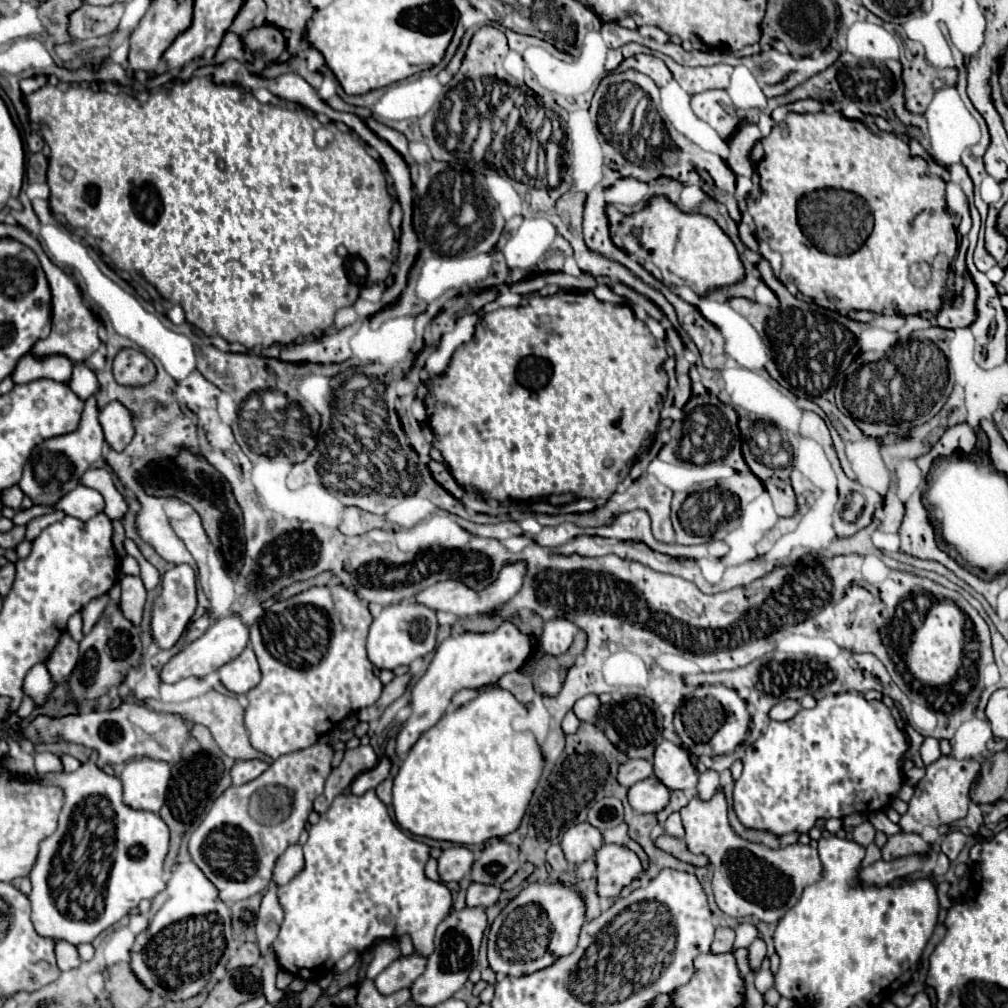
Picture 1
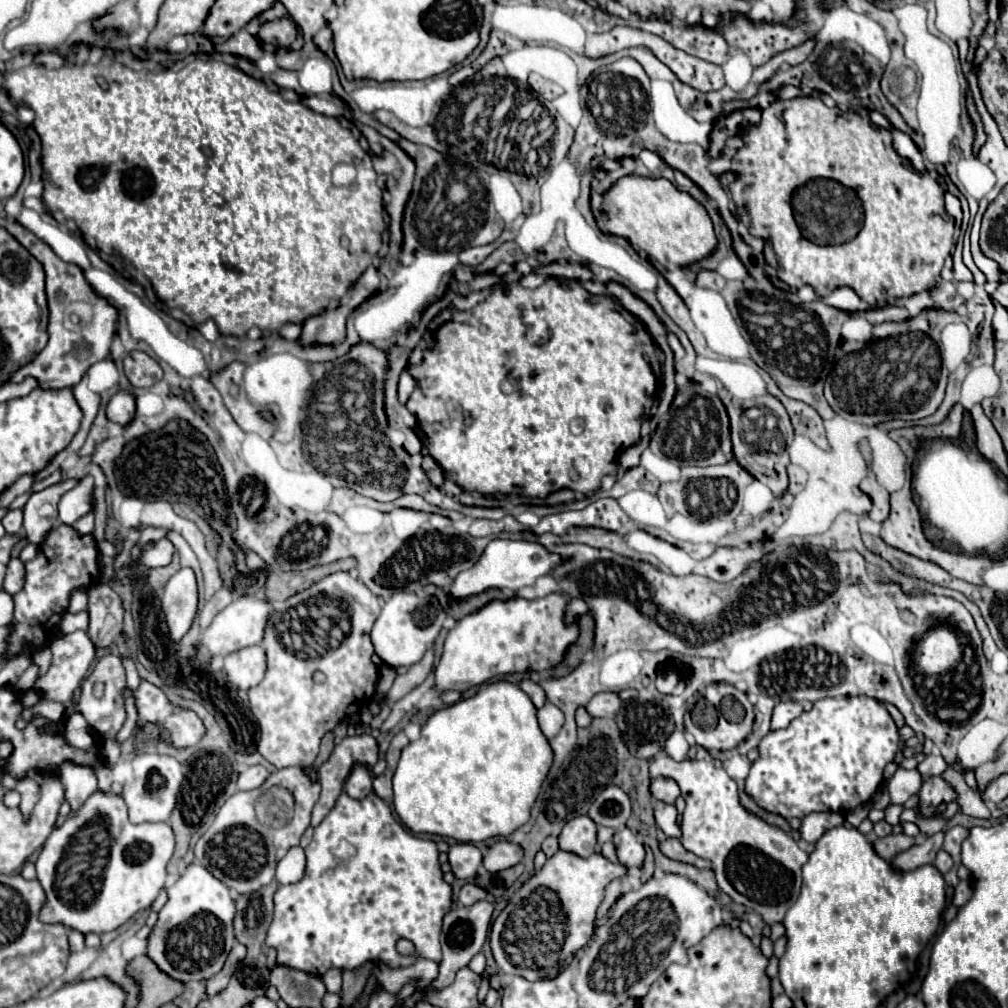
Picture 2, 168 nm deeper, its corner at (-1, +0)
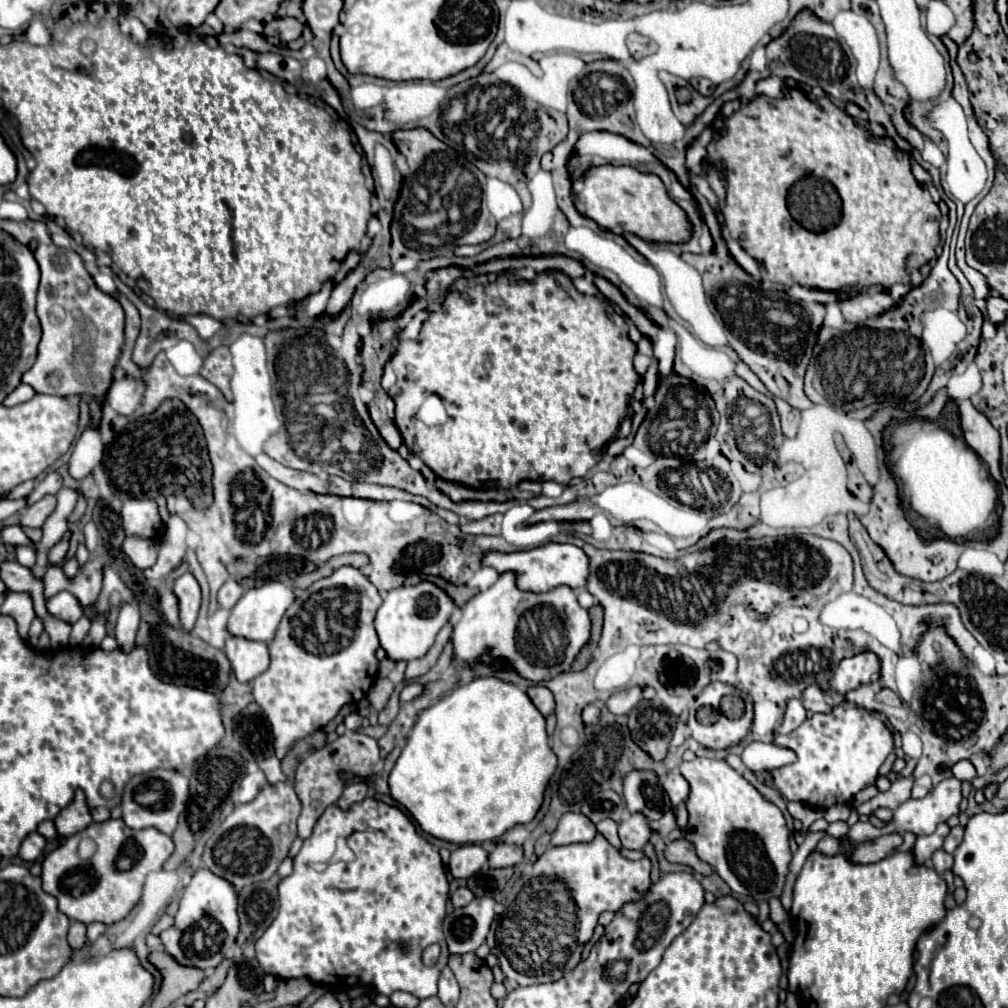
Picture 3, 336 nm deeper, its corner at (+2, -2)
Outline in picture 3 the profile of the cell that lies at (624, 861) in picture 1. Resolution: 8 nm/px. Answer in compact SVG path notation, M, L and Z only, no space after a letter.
M632 813L618 827L618 835L624 849L642 849L648 843L650 833L652 829L648 825L648 819L642 813Z

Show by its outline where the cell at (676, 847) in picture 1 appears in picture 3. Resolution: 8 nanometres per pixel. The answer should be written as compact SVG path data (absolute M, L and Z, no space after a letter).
M676 839L676 841L670 841L664 849L664 857L670 861L670 863L682 863L682 865L688 865L692 867L696 873L702 873L702 875L710 875L712 873L712 867L704 861L698 859L698 855L694 853L694 847L690 841L686 839Z

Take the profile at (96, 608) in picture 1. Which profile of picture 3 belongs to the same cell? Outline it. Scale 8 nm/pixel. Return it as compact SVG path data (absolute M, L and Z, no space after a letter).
M80 617L74 625L72 625L72 633L70 633L70 645L72 647L78 647L84 639L84 635L88 633L90 629L90 619L88 617Z

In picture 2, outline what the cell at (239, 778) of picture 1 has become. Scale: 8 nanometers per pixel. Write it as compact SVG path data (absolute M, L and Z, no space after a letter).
M255 765L255 767L249 767L249 771L239 775L239 783L237 785L243 791L257 789L257 787L261 787L265 783L267 777L269 777L269 771L265 767L261 767L261 765Z

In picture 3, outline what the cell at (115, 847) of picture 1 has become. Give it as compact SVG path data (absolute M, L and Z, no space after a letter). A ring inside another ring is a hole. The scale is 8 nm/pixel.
M110 817L104 823L96 823L96 821L90 823L86 829L74 833L62 845L58 845L54 851L50 851L42 861L40 879L42 879L44 891L48 891L50 895L54 895L58 899L60 911L64 915L68 915L70 921L80 921L84 925L100 921L104 925L112 925L116 921L122 921L134 909L134 905L142 897L142 887L144 887L146 875L152 873L152 871L160 871L164 861L172 855L172 851L174 851L174 843L172 843L170 835L164 835L162 831L156 831L154 827L134 831L134 829L126 827L122 819L112 819ZM84 837L90 837L96 843L96 853L88 861L78 855L78 843Z

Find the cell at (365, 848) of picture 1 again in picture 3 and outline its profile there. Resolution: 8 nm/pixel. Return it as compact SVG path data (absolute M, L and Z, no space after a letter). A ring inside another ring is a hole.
M372 797L354 803L348 811L340 809L336 803L328 807L318 819L312 837L304 841L300 853L294 857L294 873L280 881L278 899L280 909L276 919L256 941L256 959L264 973L280 979L306 977L314 983L328 985L328 989L334 993L344 991L354 983L364 983L374 985L382 995L390 995L398 989L408 991L418 999L436 995L438 975L448 963L442 933L448 903L448 881L438 851L434 851L432 845L416 833L414 823L400 809ZM358 831L372 831L372 841L360 849L358 859L352 863L330 865L324 873L312 869L314 863L334 855L338 837L348 839ZM402 941L408 943L408 949L400 949ZM434 943L440 945L440 959L434 967L426 967L422 963L422 951Z

